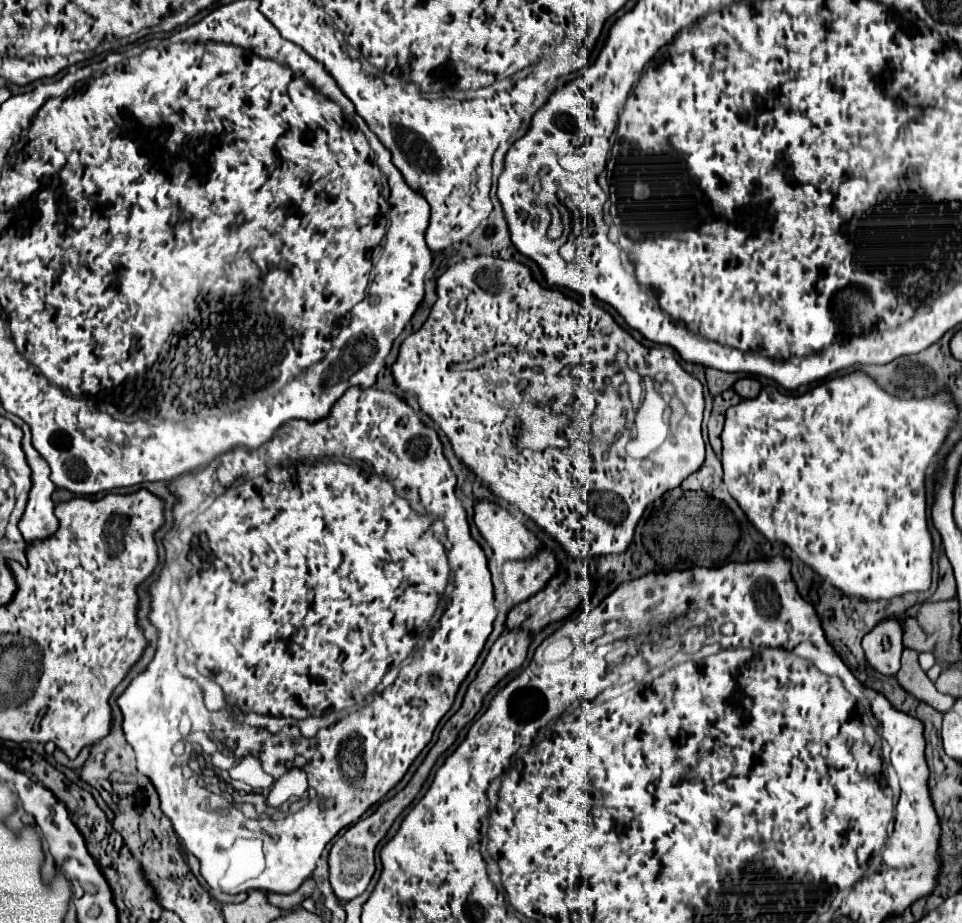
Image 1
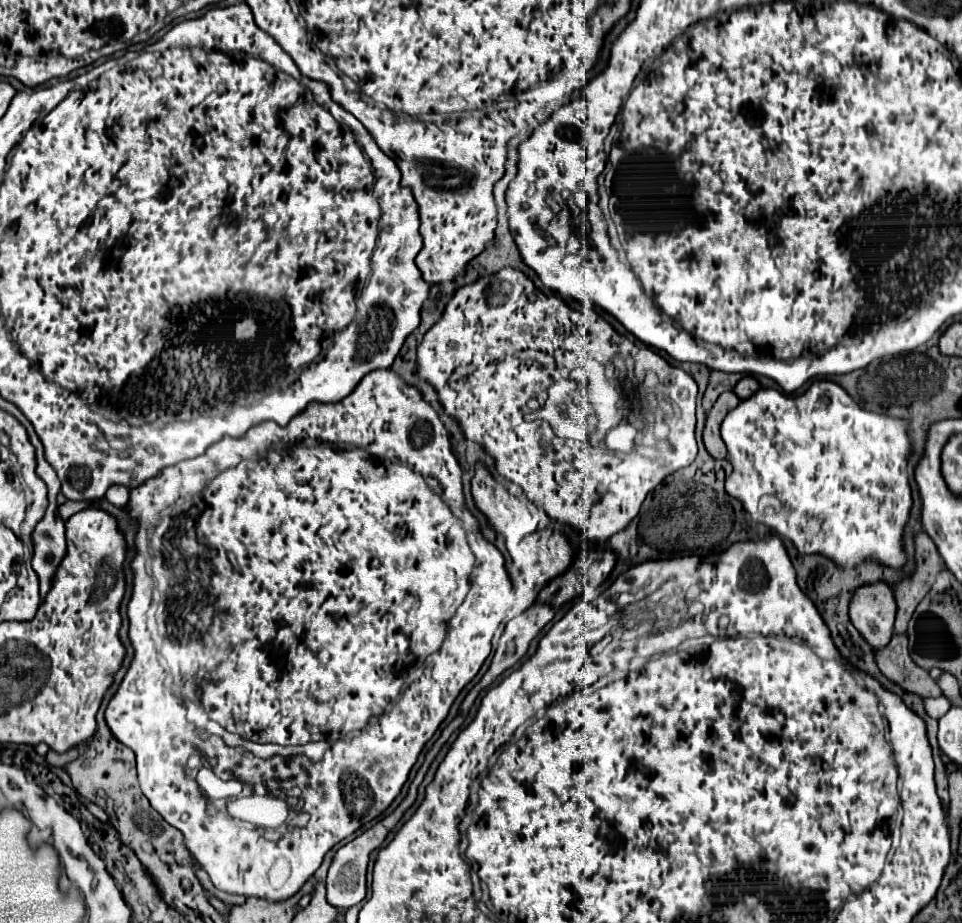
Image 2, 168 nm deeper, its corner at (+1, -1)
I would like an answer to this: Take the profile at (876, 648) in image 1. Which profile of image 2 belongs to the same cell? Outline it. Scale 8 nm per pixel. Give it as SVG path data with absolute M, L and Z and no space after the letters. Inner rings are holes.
M884 581L860 585L852 593L850 621L864 633L864 639L872 647L886 645L894 631L896 603L892 587Z

